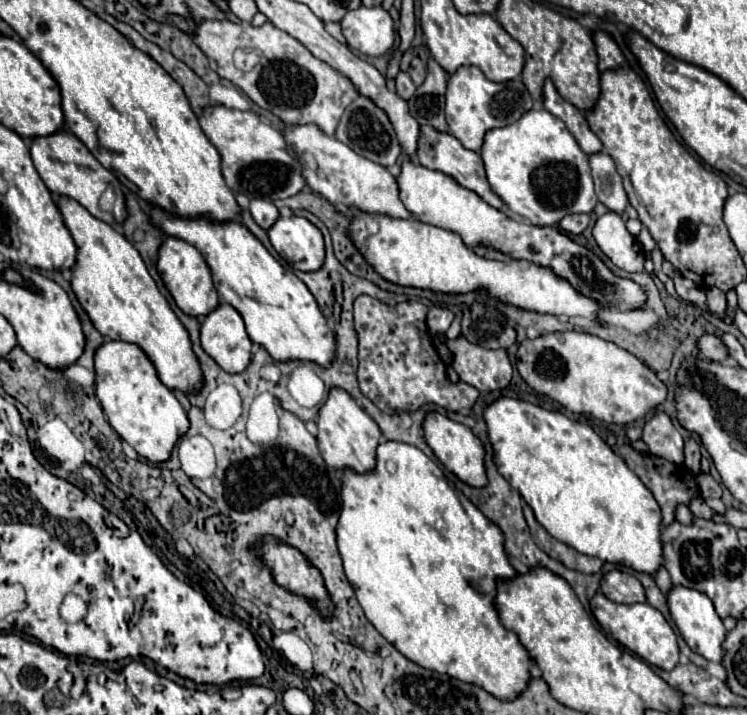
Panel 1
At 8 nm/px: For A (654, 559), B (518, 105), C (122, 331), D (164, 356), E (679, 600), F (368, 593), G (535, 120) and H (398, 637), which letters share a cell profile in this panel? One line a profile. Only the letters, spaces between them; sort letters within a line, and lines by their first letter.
A
B
C D
E
F H
G

